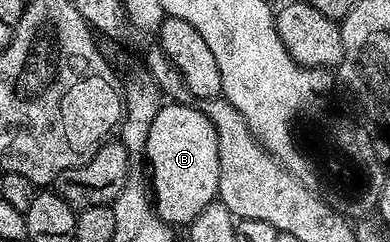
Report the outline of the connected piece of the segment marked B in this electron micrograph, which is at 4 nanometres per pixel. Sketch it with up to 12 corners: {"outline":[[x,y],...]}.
{"outline":[[160,106],[146,155],[154,210],[189,225],[219,194],[217,133]]}

